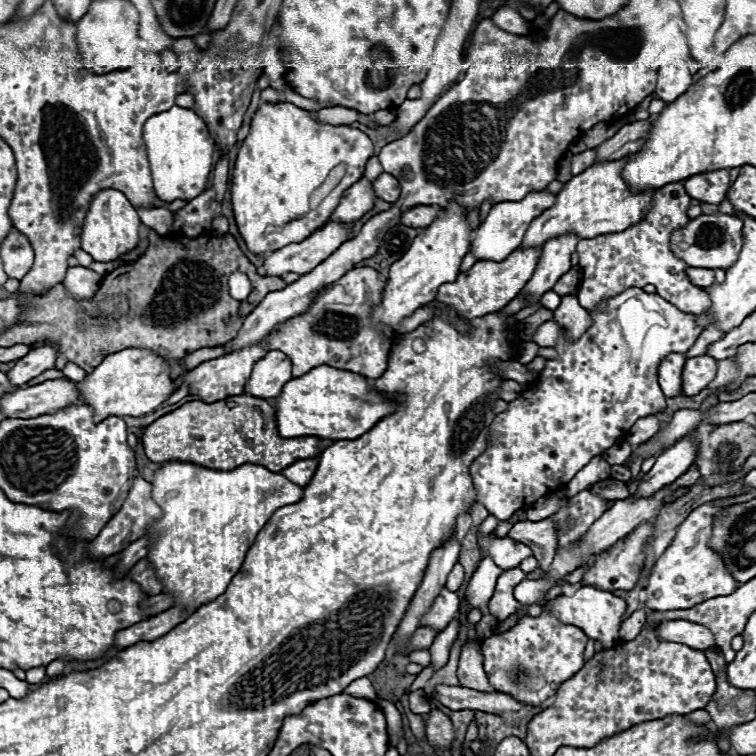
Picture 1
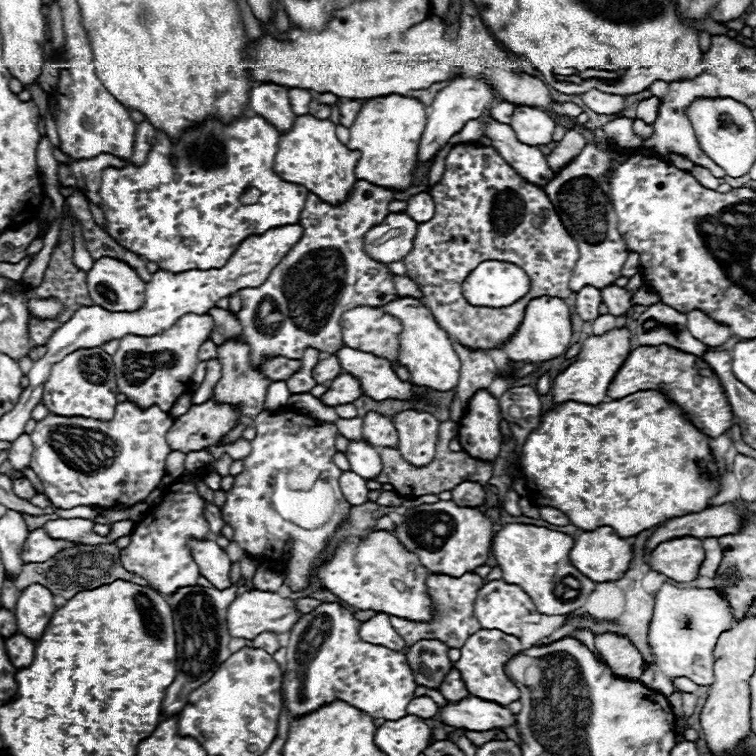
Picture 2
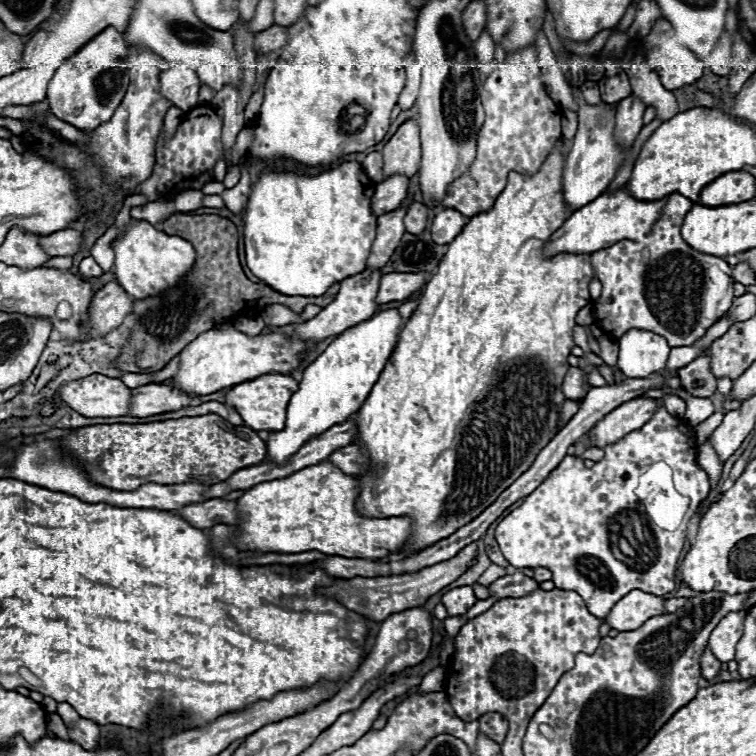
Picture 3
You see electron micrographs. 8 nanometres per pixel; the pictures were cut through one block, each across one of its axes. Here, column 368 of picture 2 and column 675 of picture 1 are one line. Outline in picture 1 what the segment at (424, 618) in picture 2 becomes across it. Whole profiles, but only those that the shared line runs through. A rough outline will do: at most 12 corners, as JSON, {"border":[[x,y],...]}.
{"border":[[702,504],[648,574],[648,610],[688,610],[738,582]]}

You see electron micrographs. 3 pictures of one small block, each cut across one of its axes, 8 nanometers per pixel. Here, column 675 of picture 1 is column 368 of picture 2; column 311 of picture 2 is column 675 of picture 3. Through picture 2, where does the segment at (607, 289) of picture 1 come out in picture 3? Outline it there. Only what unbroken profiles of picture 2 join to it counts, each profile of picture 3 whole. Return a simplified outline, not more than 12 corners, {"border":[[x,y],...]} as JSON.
{"border":[[672,194],[644,240],[592,254],[598,324],[692,346],[732,306],[732,266],[680,238]]}

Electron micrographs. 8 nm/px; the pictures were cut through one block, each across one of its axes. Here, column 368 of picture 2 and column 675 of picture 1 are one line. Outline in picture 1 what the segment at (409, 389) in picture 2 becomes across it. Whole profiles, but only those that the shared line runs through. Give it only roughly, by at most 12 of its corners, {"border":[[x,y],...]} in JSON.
{"border":[[670,354],[660,362],[658,382],[666,398],[680,396],[686,358]]}

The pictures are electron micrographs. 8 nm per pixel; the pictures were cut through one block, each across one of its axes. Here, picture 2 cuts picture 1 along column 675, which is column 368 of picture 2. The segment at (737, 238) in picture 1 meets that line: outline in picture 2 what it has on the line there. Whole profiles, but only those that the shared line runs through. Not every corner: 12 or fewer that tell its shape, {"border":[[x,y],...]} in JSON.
{"border":[[404,212],[366,234],[366,252],[384,264],[404,260],[418,232]]}

